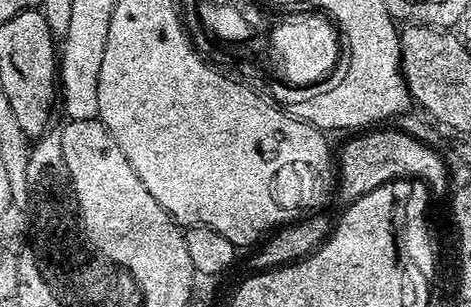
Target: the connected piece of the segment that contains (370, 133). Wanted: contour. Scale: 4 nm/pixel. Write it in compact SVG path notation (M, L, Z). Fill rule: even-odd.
M375 128L354 135L337 154L337 193L342 203L354 202L375 188L392 183L395 178L418 178L425 181L432 193L450 189L450 169L440 154L423 141L399 130Z

